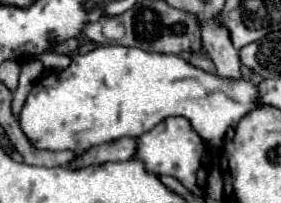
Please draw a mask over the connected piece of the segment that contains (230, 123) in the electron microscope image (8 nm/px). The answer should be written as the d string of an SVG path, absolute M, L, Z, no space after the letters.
M116 44L98 46L84 56L76 54L72 56L72 64L66 70L44 76L26 98L26 104L20 112L20 126L36 148L72 150L80 154L92 146L118 140L122 136L138 138L142 132L152 130L168 116L182 116L190 120L190 126L206 144L210 140L224 144L234 138L238 122L258 106L258 84L250 80L220 78L216 72L204 72L202 68L188 64L182 56L144 52L140 48Z

